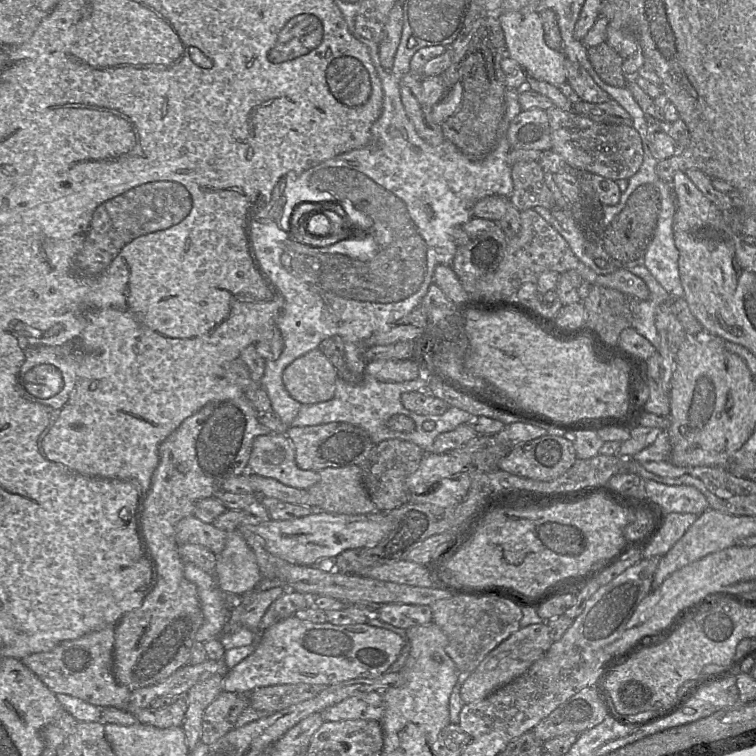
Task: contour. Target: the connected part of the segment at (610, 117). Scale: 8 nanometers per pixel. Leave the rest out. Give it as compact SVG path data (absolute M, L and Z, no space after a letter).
M611 98L604 103L589 103L580 100L572 104L571 112L598 123L633 125L630 114L617 101Z

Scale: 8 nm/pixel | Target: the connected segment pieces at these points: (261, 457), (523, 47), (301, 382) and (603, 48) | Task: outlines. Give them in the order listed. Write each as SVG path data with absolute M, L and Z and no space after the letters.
M286 434L257 436L248 461L248 472L305 490L320 479L319 472L298 467L294 446Z
M504 11L500 12L498 19L504 32L506 54L518 62L528 76L557 88L567 82L564 65L566 56L562 51L554 50L547 45L539 11Z
M319 348L296 358L283 372L287 391L301 404L330 400L334 396L336 382L336 368Z
M606 42L588 48L588 58L599 77L607 84L623 88L627 75L622 70L621 56Z

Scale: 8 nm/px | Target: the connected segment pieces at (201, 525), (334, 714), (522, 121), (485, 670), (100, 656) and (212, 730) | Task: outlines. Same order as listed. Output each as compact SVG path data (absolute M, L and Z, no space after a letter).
M190 515L181 519L175 528L177 544L198 544L206 547L215 555L225 548L228 533Z
M367 692L351 696L321 713L325 722L353 719L380 721L384 713L383 694Z
M539 108L521 111L510 123L507 139L511 149L549 150L552 148L547 112Z
M546 622L520 628L490 651L476 669L470 673L460 689L462 700L465 704L482 700L495 690L510 683L541 658L552 643Z
M115 626L93 631L80 638L66 640L56 645L52 650L30 654L23 659L26 665L53 693L67 694L99 707L115 707L128 711L131 690L120 684L113 673L113 648Z
M222 691L204 712L201 742L210 746L234 729L238 717L249 705L249 694Z

